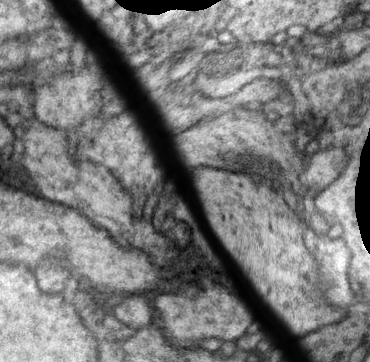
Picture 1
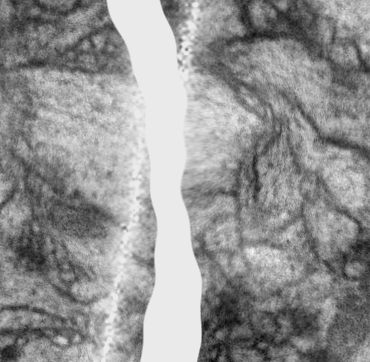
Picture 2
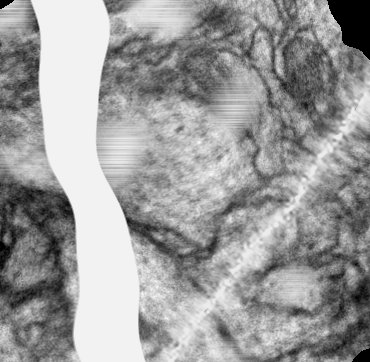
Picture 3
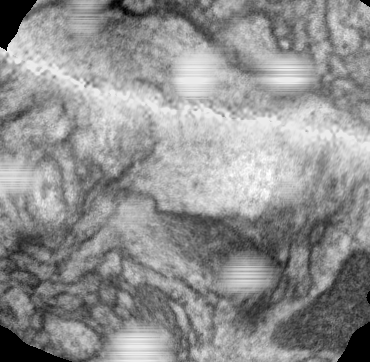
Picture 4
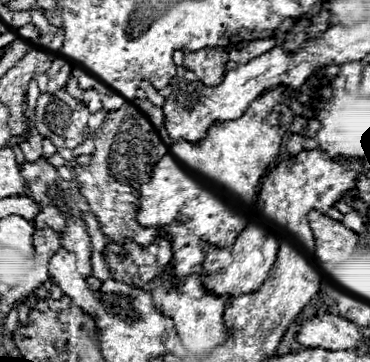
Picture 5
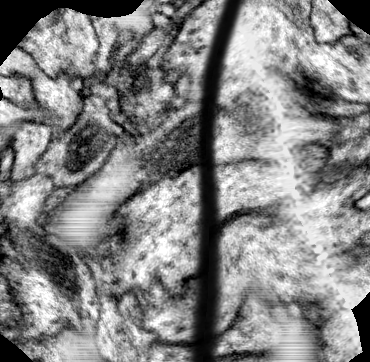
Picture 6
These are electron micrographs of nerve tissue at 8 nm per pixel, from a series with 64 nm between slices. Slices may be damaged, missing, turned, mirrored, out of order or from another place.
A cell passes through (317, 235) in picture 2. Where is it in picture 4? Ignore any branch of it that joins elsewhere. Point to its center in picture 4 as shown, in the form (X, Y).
(44, 123)

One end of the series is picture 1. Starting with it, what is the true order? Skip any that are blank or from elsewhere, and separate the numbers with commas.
1, 2, 3, 4, 5, 6

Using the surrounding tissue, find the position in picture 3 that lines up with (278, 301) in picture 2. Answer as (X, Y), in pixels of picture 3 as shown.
(343, 196)

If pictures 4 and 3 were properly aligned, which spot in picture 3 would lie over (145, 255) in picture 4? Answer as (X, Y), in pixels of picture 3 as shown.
(284, 122)

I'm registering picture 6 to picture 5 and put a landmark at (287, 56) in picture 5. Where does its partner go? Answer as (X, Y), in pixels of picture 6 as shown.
(352, 132)

